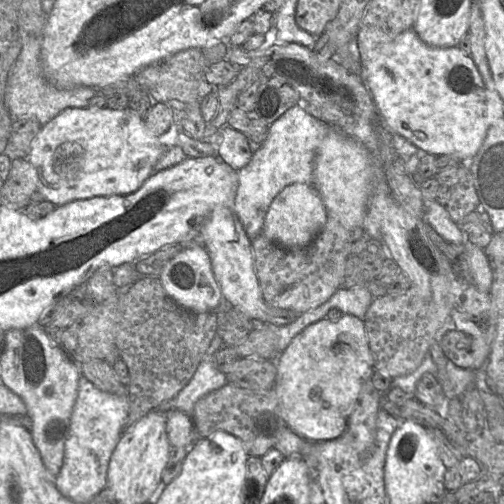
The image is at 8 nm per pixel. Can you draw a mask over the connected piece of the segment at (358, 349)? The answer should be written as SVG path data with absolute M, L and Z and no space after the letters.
M344 314L336 322L322 319L309 325L277 359L275 388L287 427L308 441L340 437L348 428L348 417L373 371L373 357L362 319Z

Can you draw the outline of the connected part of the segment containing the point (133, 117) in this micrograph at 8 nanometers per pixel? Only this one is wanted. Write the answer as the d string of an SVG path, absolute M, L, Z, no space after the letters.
M84 107L84 108L66 108L51 121L42 126L34 140L29 151L28 160L35 171L35 182L37 190L44 198L56 206L67 204L74 200L89 199L97 196L127 195L137 191L142 184L152 175L154 167L165 151L165 146L146 126L145 119L130 107L127 109L116 110L108 107Z

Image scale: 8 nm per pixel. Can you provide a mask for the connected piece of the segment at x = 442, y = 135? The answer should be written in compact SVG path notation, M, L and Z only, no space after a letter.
M411 28L410 30L405 31L401 35L397 36L389 43L382 45L371 62L369 62L367 66L363 66L363 71L360 68L360 72L362 74L363 83L367 86L369 92L371 93L379 117L384 120L387 127L392 132L403 136L418 149L434 156L449 155L452 157L457 157L462 161L471 161L472 158L477 154L485 139L488 129L486 88L472 58L461 51L458 47L438 48L429 46L425 44L419 38L417 33Z

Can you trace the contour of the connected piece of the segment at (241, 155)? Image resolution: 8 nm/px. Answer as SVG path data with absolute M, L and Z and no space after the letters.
M227 125L207 140L200 141L211 143L216 148L218 158L235 171L244 168L253 155L245 135Z

